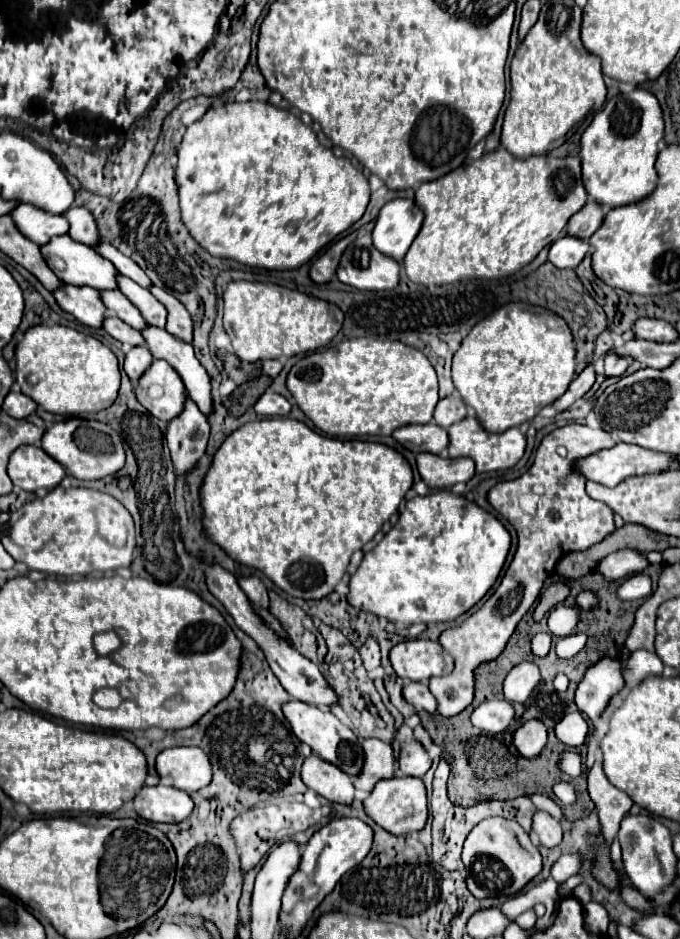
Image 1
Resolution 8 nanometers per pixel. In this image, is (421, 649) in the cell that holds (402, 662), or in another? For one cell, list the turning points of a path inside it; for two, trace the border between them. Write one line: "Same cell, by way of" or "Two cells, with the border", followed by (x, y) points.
Same cell, by way of (412, 652)

